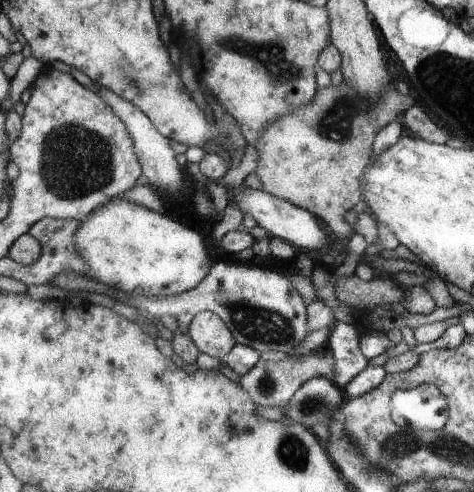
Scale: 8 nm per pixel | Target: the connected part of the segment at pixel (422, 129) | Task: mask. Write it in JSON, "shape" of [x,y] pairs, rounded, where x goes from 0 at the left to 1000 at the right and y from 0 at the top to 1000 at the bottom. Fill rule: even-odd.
{"shape":[[[886,211],[884,215],[869,213],[850,236],[844,236],[842,248],[852,260],[852,270],[888,278],[909,291],[937,295],[954,280],[939,260],[928,260],[903,240]]]}

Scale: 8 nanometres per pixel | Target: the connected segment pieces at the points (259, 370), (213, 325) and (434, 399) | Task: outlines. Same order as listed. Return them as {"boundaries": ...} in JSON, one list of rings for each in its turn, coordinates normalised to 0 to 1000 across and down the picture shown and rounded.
{"boundaries":[[[[688,705],[669,713],[656,713],[648,722],[637,722],[618,732],[557,734],[549,730],[525,754],[519,754],[508,764],[504,778],[542,823],[603,825],[629,789],[648,772],[681,760],[692,772],[703,774],[707,766],[705,742],[705,722]]],[[[439,632],[407,642],[397,679],[422,717],[439,717],[458,730],[481,724],[498,703],[498,687],[475,652]]],[[[911,778],[840,791],[827,805],[827,852],[844,870],[922,876],[947,854],[945,813]]]]}

